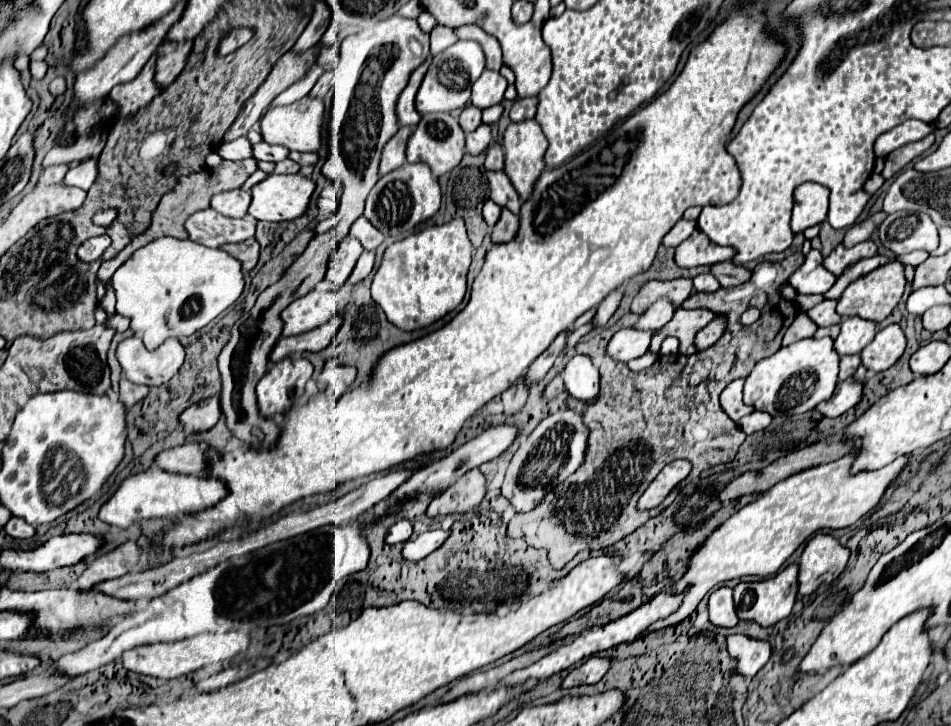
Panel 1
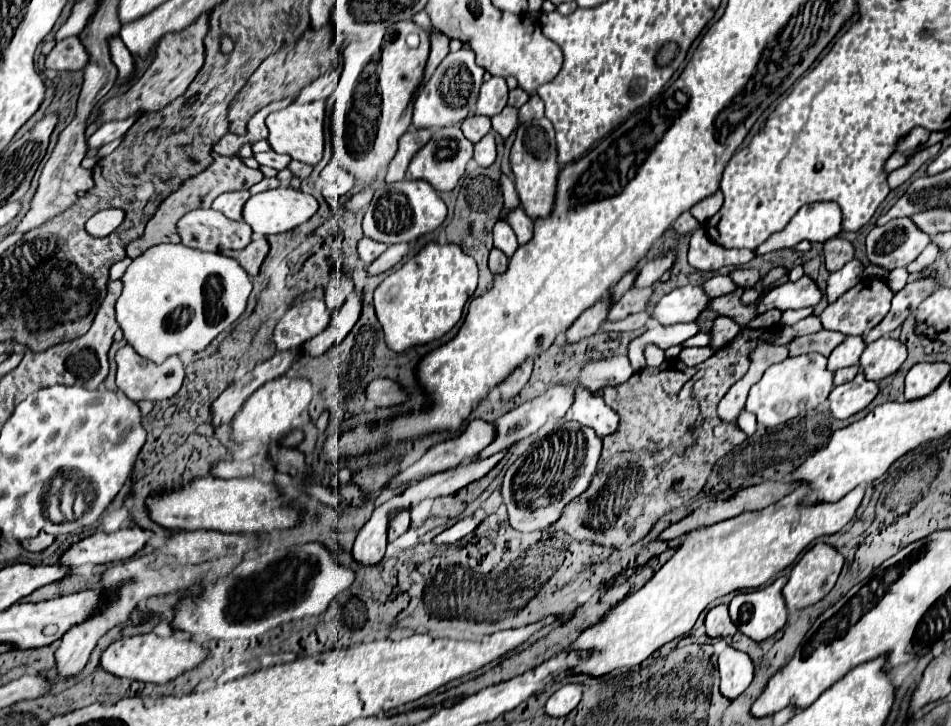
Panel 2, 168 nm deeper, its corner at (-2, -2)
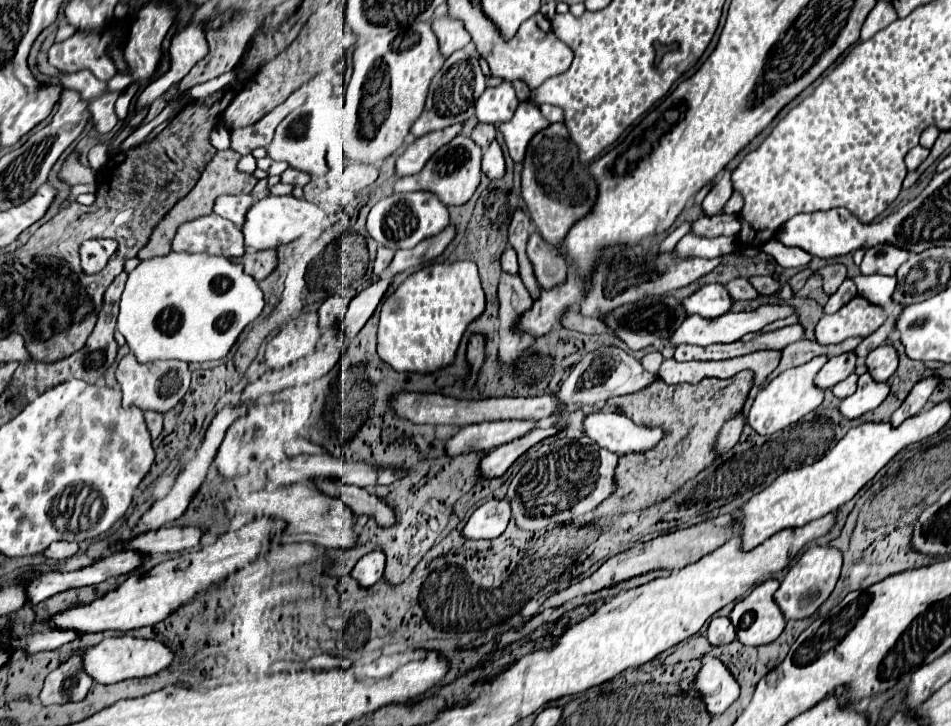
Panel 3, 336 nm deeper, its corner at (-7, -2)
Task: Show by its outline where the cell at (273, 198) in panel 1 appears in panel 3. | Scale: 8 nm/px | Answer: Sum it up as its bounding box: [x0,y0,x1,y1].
[242,195,324,251]

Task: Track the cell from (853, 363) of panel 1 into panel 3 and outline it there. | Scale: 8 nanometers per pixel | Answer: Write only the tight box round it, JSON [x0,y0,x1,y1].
[832,373,858,399]

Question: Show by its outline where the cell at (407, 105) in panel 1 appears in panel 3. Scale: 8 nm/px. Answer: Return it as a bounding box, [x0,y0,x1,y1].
[432,17,470,57]

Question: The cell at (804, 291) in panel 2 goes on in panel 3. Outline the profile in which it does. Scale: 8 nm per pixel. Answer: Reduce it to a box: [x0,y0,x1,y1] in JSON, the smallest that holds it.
[670,303,796,345]

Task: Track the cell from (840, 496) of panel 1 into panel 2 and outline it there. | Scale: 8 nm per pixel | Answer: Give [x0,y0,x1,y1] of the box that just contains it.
[565,487,863,677]

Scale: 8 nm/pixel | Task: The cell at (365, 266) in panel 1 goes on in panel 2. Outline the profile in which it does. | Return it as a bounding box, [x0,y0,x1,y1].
[367,243,409,275]

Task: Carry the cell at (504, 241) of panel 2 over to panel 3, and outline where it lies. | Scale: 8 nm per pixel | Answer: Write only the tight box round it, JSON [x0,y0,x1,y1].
[502,247,518,273]

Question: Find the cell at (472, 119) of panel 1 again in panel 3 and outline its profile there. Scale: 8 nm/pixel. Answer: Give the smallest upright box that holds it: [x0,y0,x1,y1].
[470,123,496,149]

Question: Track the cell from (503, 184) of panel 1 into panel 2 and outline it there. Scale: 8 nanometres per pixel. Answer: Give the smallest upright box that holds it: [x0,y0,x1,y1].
[507,207,533,245]

